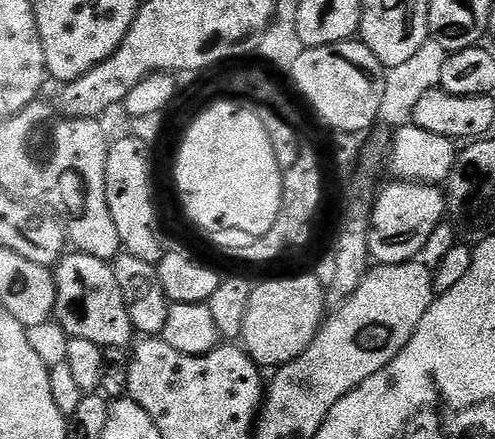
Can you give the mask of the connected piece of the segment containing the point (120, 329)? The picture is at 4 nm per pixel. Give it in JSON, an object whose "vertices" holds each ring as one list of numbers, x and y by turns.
{"vertices":[[79,251,65,252,60,262,54,266,56,274,56,312,55,320,69,337,90,339,90,343,98,343,105,350,127,350,134,341,134,330,130,323,130,311,126,311,126,299,122,299,122,287,118,287,118,279,114,276,112,265,102,259,94,259,94,255,86,255]]}

